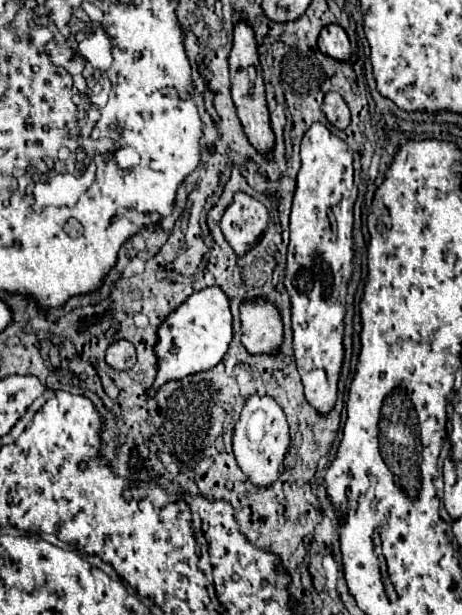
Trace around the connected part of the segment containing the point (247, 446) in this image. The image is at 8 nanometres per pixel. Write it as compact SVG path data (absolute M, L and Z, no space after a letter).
M251 395L233 431L233 452L243 473L247 473L255 485L271 485L279 475L279 467L283 463L287 447L289 427L283 409L271 397Z

